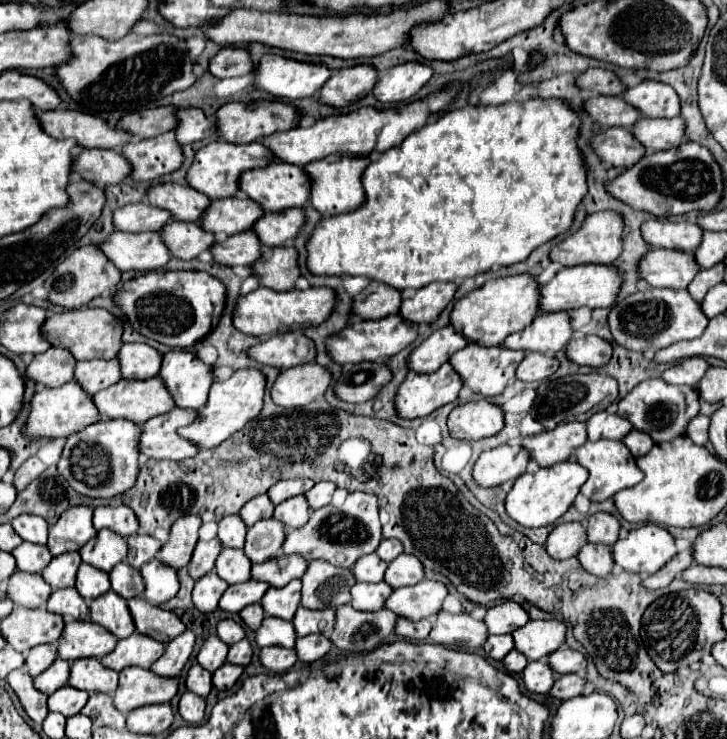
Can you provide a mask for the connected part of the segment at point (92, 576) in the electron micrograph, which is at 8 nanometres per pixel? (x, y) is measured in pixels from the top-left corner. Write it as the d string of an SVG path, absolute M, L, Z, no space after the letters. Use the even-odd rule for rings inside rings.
M81 563L77 571L77 591L83 599L95 599L111 589L109 575L101 569L95 569L89 563Z

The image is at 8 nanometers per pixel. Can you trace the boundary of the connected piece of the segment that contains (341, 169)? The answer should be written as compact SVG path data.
M325 157L321 161L313 161L305 165L305 171L309 171L313 189L311 189L311 203L313 207L323 215L339 215L359 209L359 205L365 203L365 191L361 185L361 175L371 163L369 157Z

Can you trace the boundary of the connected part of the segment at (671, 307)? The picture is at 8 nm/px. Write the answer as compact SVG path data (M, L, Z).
M675 289L637 291L617 301L609 313L609 329L613 333L615 343L631 351L637 351L637 353L645 353L651 349L659 351L677 341L697 339L703 335L707 325L709 325L709 319L705 317L701 303L697 303L685 289L681 291L675 291Z

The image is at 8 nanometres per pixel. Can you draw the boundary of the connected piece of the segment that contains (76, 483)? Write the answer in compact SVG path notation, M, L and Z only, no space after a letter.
M103 419L67 437L63 455L57 463L59 473L69 485L87 497L115 497L131 489L139 475L139 441L141 427L127 419Z

